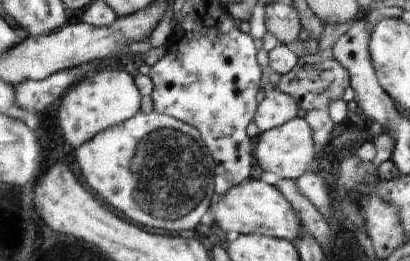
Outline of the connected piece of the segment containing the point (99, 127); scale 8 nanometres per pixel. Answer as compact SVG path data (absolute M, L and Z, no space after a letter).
M104 70L87 75L77 86L71 86L69 93L61 100L57 119L65 141L67 141L73 149L77 149L82 143L94 138L100 131L106 130L112 125L117 126L118 123L133 118L139 111L141 97L142 93L139 91L137 83L135 83L135 78L126 71Z

